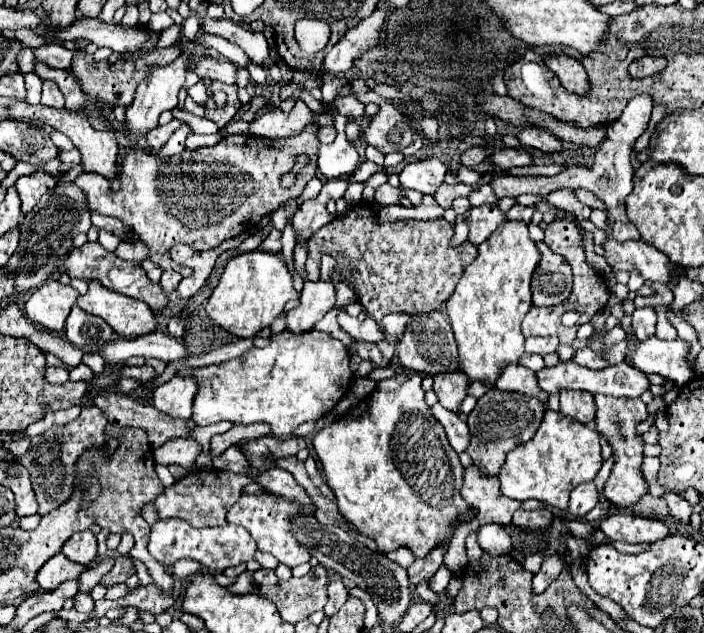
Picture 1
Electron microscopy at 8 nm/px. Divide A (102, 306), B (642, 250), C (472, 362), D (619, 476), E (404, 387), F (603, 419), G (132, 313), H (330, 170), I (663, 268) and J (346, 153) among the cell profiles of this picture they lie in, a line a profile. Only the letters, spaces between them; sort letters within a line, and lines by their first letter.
A G
B I
C
D F
E
H J

